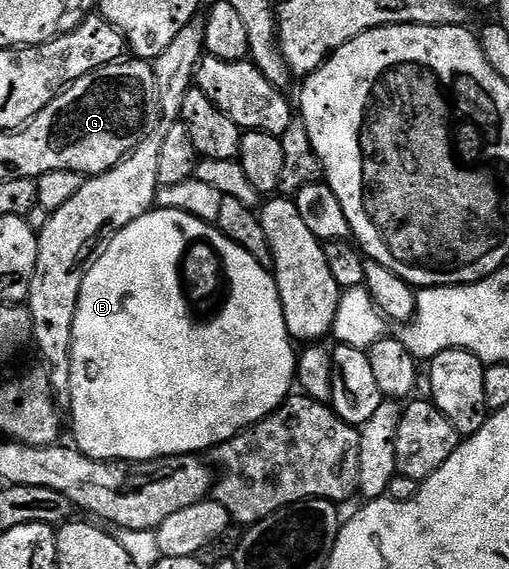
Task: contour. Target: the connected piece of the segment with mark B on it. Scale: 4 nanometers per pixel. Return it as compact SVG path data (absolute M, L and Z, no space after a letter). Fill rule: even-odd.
M155 208L149 210L144 216L140 216L136 220L132 220L132 224L128 224L122 231L109 242L106 243L104 249L91 261L84 280L82 281L82 287L80 288L80 300L76 304L76 320L72 324L72 400L70 401L70 408L68 411L68 418L70 417L74 421L74 438L79 450L82 453L87 454L89 458L95 458L101 462L147 462L153 458L170 458L174 454L192 454L197 455L198 450L203 452L209 452L214 449L215 446L219 446L221 442L226 442L230 438L235 438L236 435L242 433L243 430L247 430L250 426L255 426L258 421L274 411L282 402L286 401L290 397L292 391L296 386L296 371L298 368L298 359L296 357L296 346L292 341L288 328L286 327L286 321L284 320L284 312L282 311L282 305L280 304L280 292L278 291L278 285L274 282L274 275L271 271L265 270L260 264L256 264L256 260L252 260L252 256L248 256L248 252L244 252L244 248L240 248L232 240L228 240L221 232L218 231L217 225L201 222L196 216L192 216L188 212L180 212L179 210L163 210L161 208ZM186 238L210 238L210 242L214 242L214 246L218 246L218 250L222 250L222 254L226 254L226 266L230 266L230 282L234 282L234 298L230 298L230 307L226 306L228 312L221 313L218 320L210 322L210 316L208 316L208 322L206 322L206 314L198 318L198 314L192 314L187 322L184 320L186 317L186 306L176 307L170 304L170 307L166 304L166 298L171 299L174 297L177 291L176 283L178 278L174 278L174 262L178 262L178 254L182 254L182 245L185 244Z

